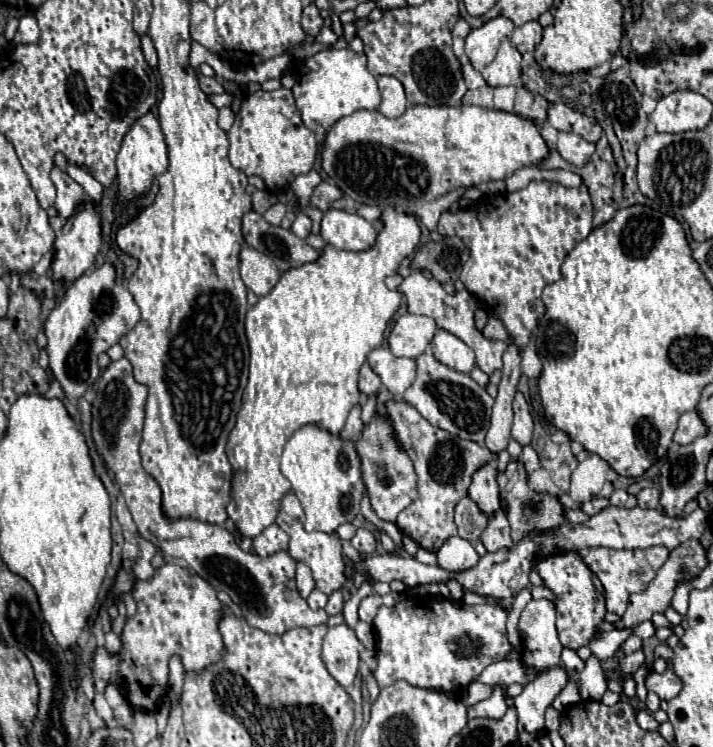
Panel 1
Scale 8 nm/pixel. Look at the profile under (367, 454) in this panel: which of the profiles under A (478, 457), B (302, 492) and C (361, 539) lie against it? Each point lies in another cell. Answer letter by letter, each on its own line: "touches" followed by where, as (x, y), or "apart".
A: touches (411, 461)
B: touches (358, 456)
C: apart

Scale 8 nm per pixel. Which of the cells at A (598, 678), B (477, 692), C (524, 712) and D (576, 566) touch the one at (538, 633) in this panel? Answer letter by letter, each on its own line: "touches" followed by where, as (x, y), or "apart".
A: apart
B: apart
C: touches (550, 667)
D: touches (555, 624)

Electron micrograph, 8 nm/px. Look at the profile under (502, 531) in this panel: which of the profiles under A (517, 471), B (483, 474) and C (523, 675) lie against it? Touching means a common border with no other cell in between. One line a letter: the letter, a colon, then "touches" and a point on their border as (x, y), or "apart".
A: touches (508, 524)
B: touches (495, 512)
C: apart

